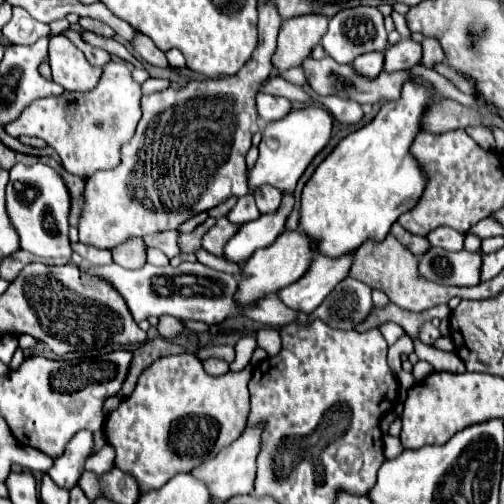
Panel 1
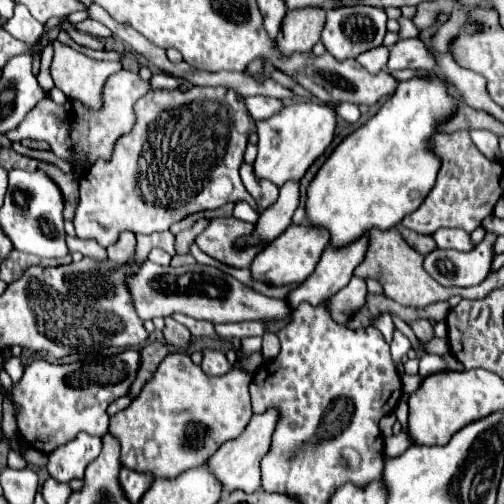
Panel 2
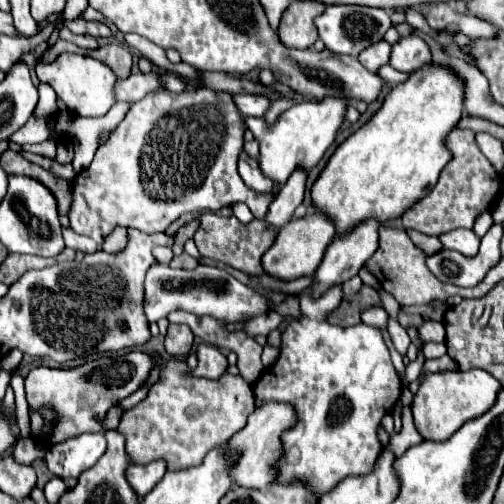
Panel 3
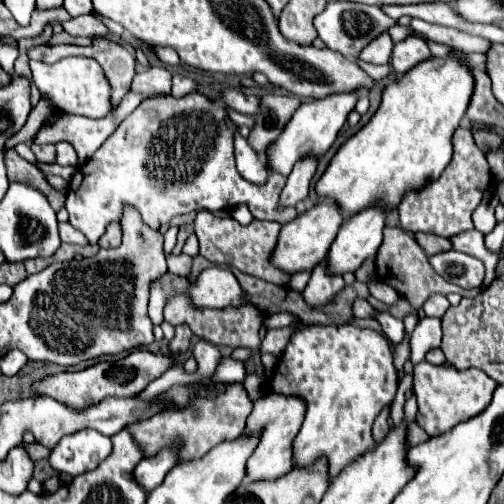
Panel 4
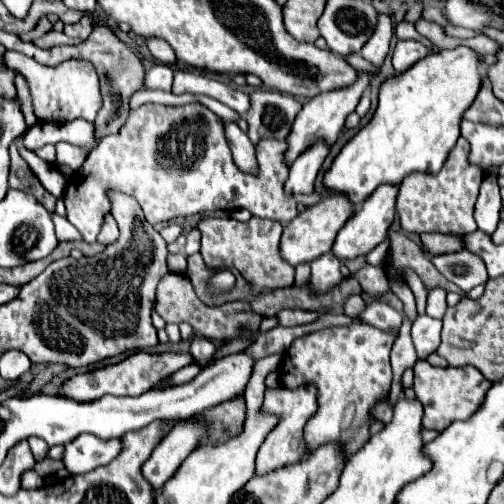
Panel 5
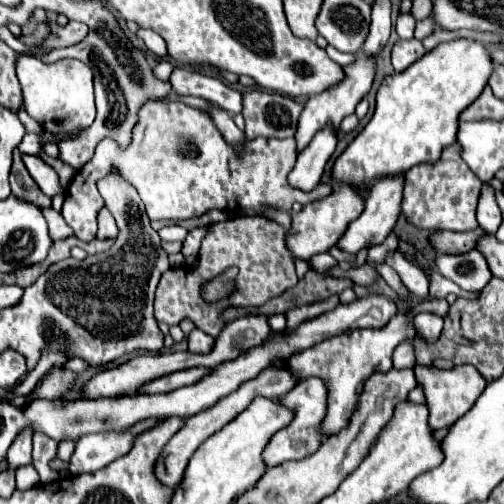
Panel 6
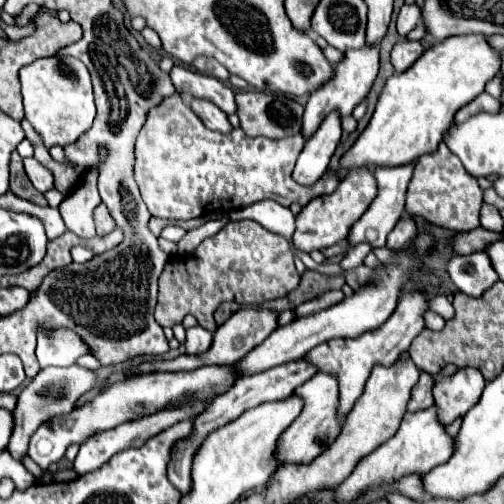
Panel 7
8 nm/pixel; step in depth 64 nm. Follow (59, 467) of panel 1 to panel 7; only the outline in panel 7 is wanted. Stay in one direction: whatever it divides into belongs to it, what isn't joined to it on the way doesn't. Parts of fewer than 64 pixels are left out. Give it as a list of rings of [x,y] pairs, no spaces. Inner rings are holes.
[[[194,402],[192,406],[182,406],[182,408],[174,408],[174,410],[168,410],[168,412],[158,412],[158,414],[152,414],[152,416],[146,416],[146,418],[140,418],[136,422],[126,422],[126,424],[120,424],[108,432],[102,432],[100,436],[88,440],[86,444],[80,446],[80,452],[74,460],[74,470],[78,474],[86,474],[86,472],[92,472],[96,468],[100,468],[104,462],[108,462],[116,452],[120,450],[126,450],[126,448],[138,448],[140,444],[144,444],[144,440],[148,440],[150,436],[156,436],[156,432],[162,432],[164,428],[170,428],[172,424],[180,422],[180,420],[194,420],[196,416],[200,416],[200,412],[206,412],[208,404],[206,402]]]

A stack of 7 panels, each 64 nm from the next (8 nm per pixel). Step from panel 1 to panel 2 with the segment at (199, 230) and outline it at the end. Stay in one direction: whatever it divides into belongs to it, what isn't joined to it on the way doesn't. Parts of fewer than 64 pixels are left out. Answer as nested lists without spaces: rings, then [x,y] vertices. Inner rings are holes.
[[[202,218],[202,220],[194,222],[190,228],[182,230],[182,232],[176,236],[176,254],[186,254],[186,252],[188,252],[188,246],[190,246],[190,244],[194,242],[194,238],[206,228],[206,224],[208,224],[208,220]]]

